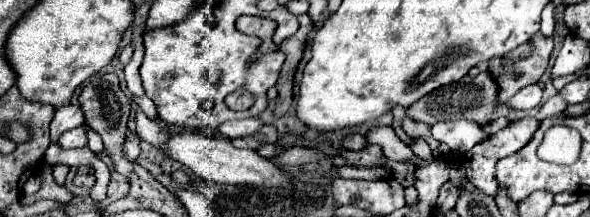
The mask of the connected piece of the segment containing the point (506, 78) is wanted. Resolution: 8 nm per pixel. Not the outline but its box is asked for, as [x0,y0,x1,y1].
[489,32,553,104]

